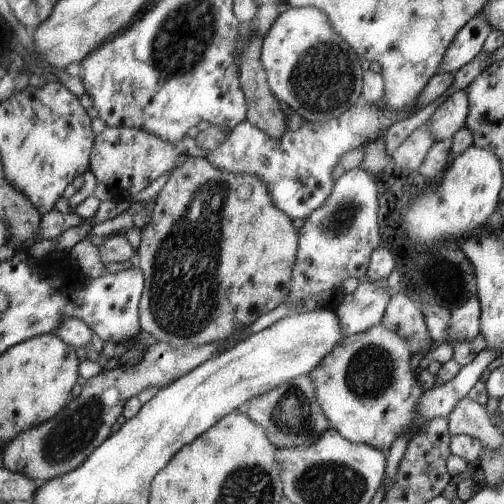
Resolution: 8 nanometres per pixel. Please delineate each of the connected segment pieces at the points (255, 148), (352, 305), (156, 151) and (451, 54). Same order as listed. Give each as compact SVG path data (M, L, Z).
M362 104L362 106L356 106L356 108L350 108L344 115L338 116L334 120L326 123L314 123L304 122L298 130L291 130L284 132L284 135L280 140L267 136L250 124L249 121L244 120L239 126L235 127L226 140L216 148L216 150L210 151L205 158L210 160L216 168L222 168L224 172L240 172L240 174L254 174L258 176L260 180L264 180L271 192L271 196L274 198L275 205L286 212L292 220L304 220L308 216L312 215L312 212L323 207L327 200L331 197L334 189L334 180L332 180L332 168L340 162L342 154L354 150L354 148L360 148L364 142L370 142L370 140L376 140L384 135L392 124L409 118L411 114L396 114L388 109L385 111L376 108L374 104Z
M364 282L359 284L358 288L350 294L346 294L340 302L340 306L336 307L334 311L339 314L340 321L343 322L344 326L344 337L353 336L378 324L382 323L386 306L392 298L393 292L389 287L380 286L374 282Z
M106 127L96 136L89 170L98 183L102 182L108 189L118 188L129 194L137 194L157 181L164 172L172 172L184 155L181 144L171 144L155 133L131 127Z
M482 11L472 19L456 36L455 41L448 48L447 56L439 72L455 74L482 51L485 40L492 32Z

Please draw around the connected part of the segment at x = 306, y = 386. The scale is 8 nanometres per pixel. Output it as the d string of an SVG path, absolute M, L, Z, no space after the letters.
M300 375L266 394L252 398L242 410L251 420L267 429L271 441L278 449L306 448L331 428L331 422L318 402L316 384L310 375Z

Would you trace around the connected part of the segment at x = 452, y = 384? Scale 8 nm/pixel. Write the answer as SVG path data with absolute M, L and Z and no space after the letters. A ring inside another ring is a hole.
M487 348L482 350L446 384L435 386L428 390L421 399L418 416L424 420L433 420L437 417L448 417L462 398L467 397L477 381L482 378L482 373L496 358L496 350Z

